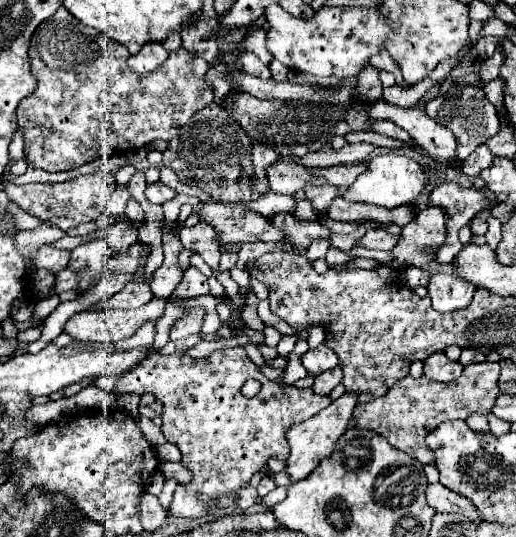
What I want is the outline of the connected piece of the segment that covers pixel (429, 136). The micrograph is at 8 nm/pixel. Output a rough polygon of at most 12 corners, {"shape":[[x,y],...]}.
{"shape":[[385,98],[367,108],[373,120],[391,120],[439,160],[455,160],[451,130],[419,108]]}

